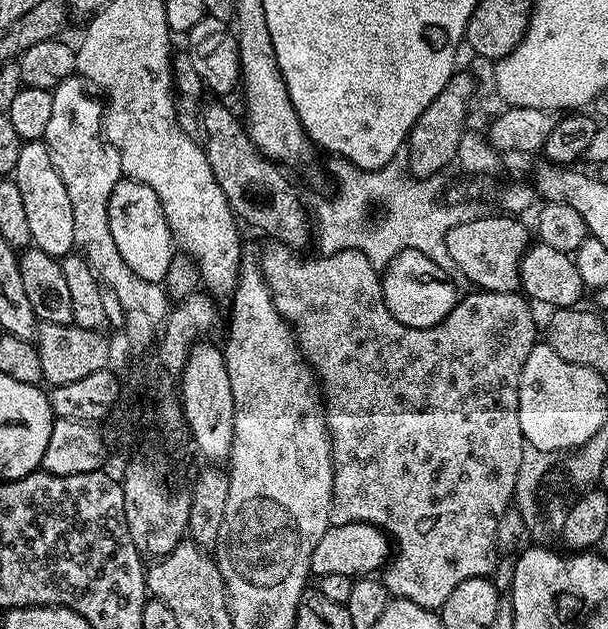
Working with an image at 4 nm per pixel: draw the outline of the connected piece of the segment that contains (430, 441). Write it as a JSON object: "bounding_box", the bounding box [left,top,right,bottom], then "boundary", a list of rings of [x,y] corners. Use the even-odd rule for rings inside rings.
{"bounding_box":[257,239,537,610],"boundary":[[[272,239],[267,243],[271,244],[265,245],[257,252],[259,269],[267,283],[267,289],[271,291],[276,310],[291,325],[299,351],[303,353],[303,359],[311,365],[317,377],[327,413],[327,429],[331,432],[331,457],[335,471],[331,522],[361,522],[383,529],[393,541],[393,555],[381,572],[381,579],[388,593],[401,600],[417,602],[417,606],[425,606],[432,610],[442,609],[445,598],[449,598],[449,594],[453,594],[453,590],[457,590],[461,582],[477,576],[490,577],[491,571],[495,568],[499,523],[515,499],[517,470],[521,467],[521,454],[525,443],[519,417],[519,383],[525,358],[529,358],[537,343],[532,305],[527,297],[519,292],[471,290],[464,300],[463,297],[456,299],[451,313],[437,326],[410,328],[397,322],[397,318],[389,314],[389,306],[385,306],[383,297],[380,269],[375,268],[365,254],[346,248],[332,256],[319,254],[316,255],[316,260],[302,260],[298,251],[288,248],[280,240]]]}

